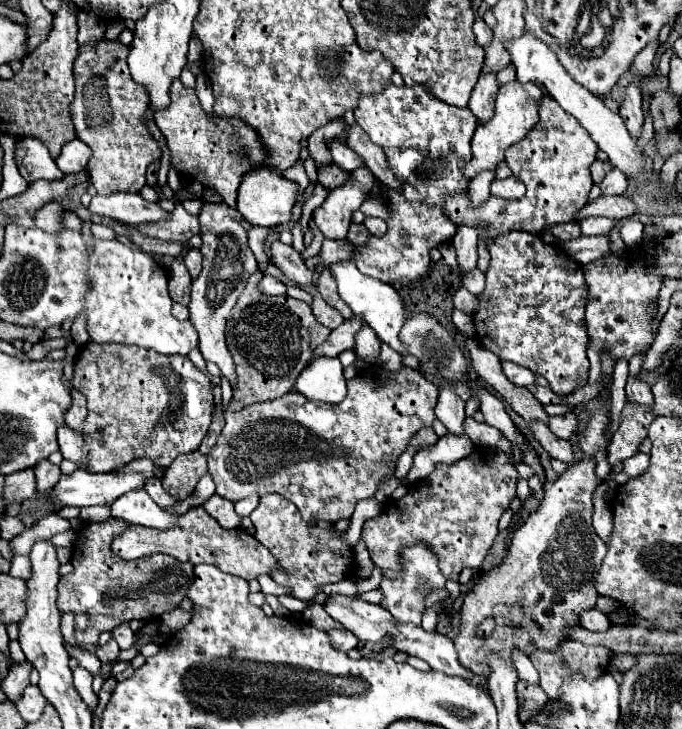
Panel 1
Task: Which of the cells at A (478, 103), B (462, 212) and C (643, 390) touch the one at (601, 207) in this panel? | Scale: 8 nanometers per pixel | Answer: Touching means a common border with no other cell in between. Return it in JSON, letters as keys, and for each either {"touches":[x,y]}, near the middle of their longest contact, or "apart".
{"A":"apart","B":{"touches":[578,210]},"C":"apart"}

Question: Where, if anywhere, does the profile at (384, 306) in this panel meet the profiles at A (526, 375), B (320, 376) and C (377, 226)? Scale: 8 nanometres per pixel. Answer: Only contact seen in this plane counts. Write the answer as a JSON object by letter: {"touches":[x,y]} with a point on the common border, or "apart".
{"A":"apart","B":"apart","C":"apart"}

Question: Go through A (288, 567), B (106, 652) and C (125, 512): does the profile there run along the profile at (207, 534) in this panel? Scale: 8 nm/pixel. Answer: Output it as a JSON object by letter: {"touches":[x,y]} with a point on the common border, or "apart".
{"A":{"touches":[268,551]},"B":"apart","C":{"touches":[155,528]}}

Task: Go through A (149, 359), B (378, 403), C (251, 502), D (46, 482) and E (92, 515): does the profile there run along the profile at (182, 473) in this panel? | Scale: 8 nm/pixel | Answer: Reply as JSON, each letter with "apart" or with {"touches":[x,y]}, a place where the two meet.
{"A":{"touches":[179,456]},"B":{"touches":[207,464]},"C":"apart","D":"apart","E":"apart"}

